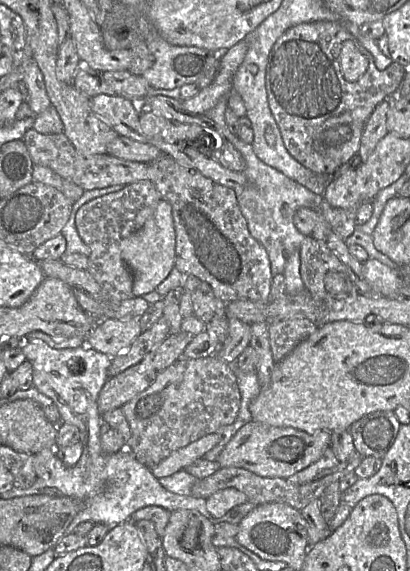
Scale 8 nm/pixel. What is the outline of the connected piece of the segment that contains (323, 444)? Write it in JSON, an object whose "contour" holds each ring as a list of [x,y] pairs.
{"contour":[[[257,421],[244,425],[217,458],[220,468],[239,467],[262,477],[287,479],[317,462],[331,446],[331,432],[309,434],[291,427],[274,427]]]}

